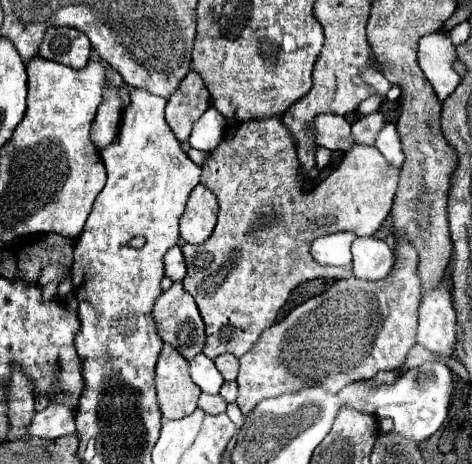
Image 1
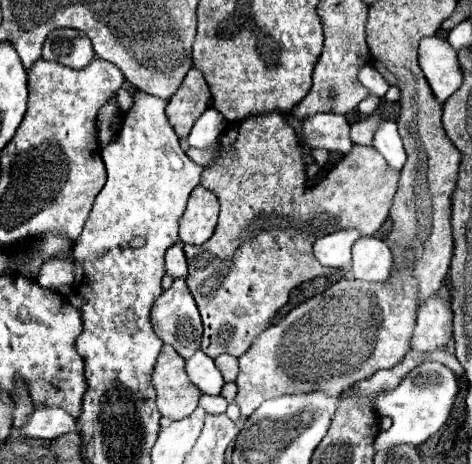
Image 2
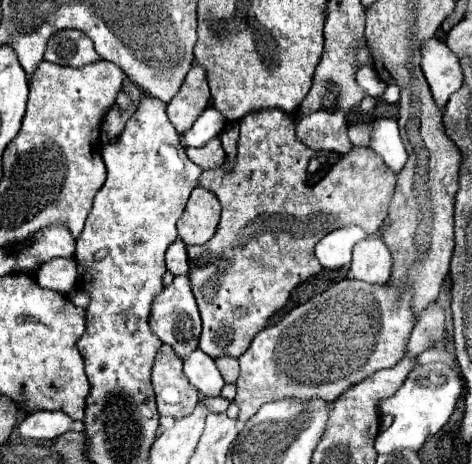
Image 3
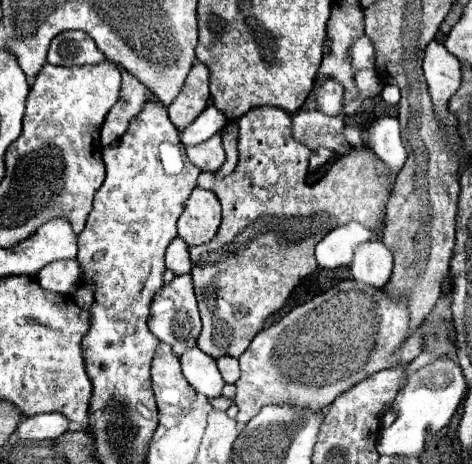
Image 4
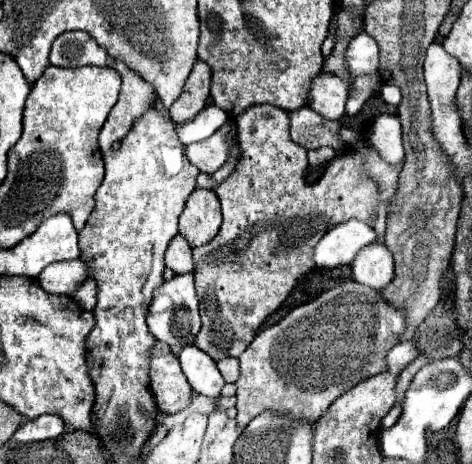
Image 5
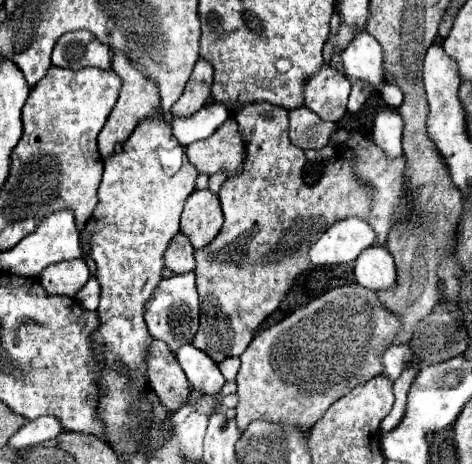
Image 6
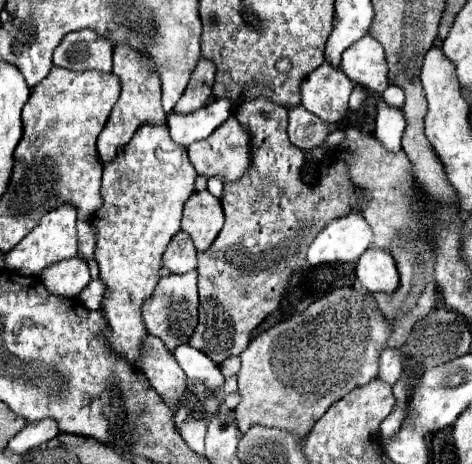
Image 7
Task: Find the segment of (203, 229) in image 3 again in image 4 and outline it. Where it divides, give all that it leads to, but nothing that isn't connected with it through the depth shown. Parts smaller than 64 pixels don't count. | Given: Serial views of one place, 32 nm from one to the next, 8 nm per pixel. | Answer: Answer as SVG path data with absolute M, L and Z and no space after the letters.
M194 188L178 220L178 234L188 246L200 246L216 236L220 222L220 202L216 194L210 190Z

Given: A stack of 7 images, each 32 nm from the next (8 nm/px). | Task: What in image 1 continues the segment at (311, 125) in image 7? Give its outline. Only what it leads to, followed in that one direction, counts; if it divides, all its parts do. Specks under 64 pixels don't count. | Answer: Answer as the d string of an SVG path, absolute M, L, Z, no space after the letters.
M320 114L312 122L314 128L314 144L320 148L328 148L332 152L348 152L354 144L350 136L350 124L344 116L336 114Z

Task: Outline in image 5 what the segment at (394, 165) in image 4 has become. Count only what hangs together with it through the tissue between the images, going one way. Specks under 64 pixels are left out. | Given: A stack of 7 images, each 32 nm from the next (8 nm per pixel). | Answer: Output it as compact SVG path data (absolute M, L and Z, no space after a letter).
M380 114L368 132L368 142L390 164L400 164L404 160L402 124L396 114Z

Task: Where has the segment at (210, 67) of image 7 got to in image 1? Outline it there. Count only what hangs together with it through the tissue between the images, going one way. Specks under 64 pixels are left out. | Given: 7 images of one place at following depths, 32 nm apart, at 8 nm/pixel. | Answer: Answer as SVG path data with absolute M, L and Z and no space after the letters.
M190 70L188 76L180 82L180 88L168 98L166 122L170 124L176 138L186 144L194 122L210 106L210 92L196 70Z

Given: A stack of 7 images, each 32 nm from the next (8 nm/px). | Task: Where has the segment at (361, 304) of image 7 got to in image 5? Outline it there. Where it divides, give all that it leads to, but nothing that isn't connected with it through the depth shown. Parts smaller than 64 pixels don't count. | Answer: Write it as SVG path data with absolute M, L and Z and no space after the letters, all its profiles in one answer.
M348 280L328 292L322 292L318 298L294 308L278 324L258 332L252 344L240 356L240 378L236 380L238 426L246 428L248 422L264 410L304 422L318 420L336 398L346 394L356 384L386 370L386 354L394 344L398 344L402 332L404 312L384 304L384 300L374 290L354 280Z

